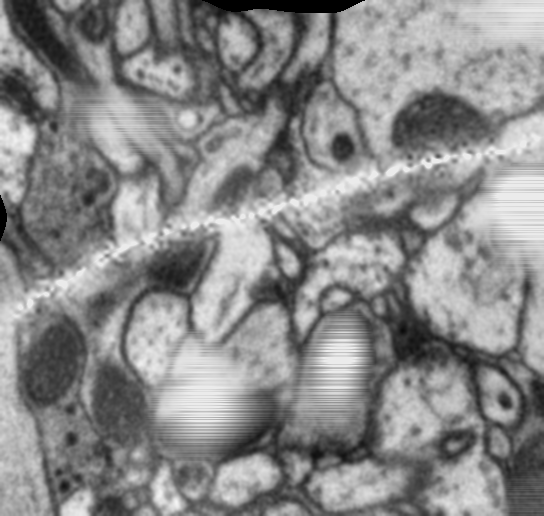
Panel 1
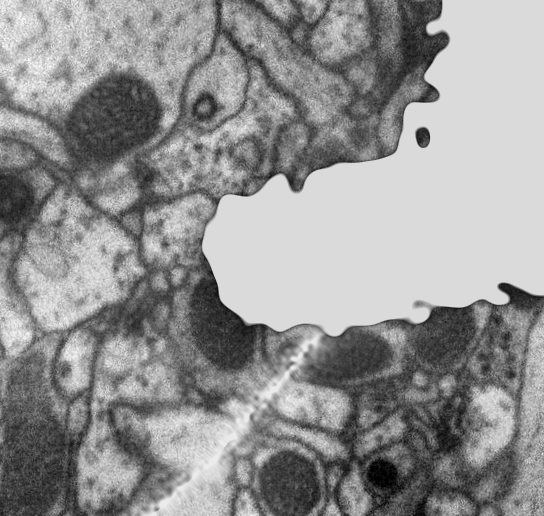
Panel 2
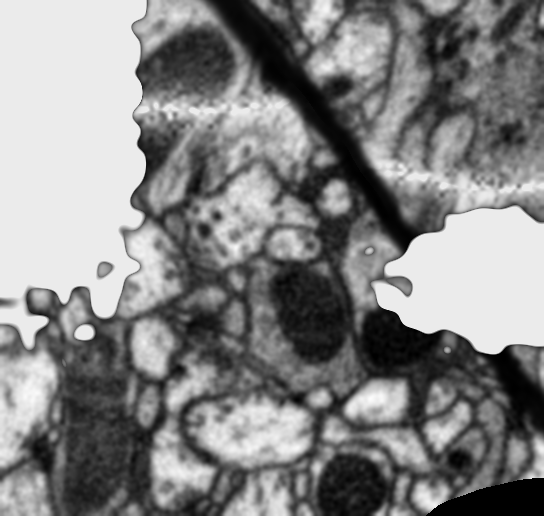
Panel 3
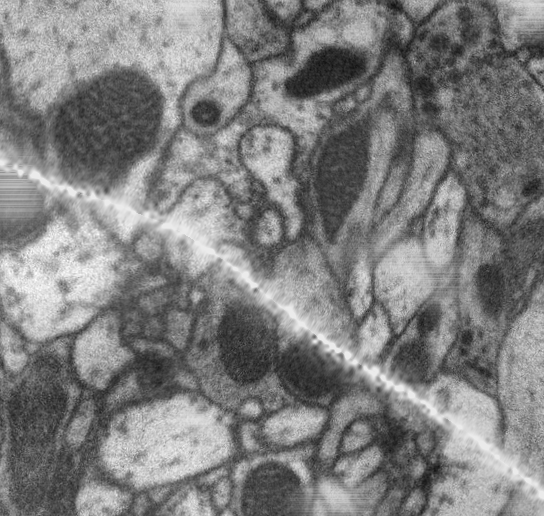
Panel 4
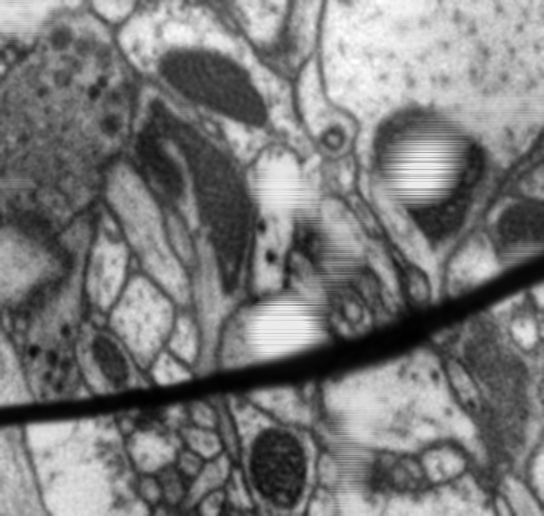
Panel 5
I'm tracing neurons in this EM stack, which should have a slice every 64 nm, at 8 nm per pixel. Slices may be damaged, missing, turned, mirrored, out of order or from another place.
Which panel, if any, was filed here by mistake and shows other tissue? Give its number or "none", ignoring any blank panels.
none

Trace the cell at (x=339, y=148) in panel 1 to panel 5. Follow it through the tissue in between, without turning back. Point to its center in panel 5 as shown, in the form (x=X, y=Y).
(x=333, y=131)

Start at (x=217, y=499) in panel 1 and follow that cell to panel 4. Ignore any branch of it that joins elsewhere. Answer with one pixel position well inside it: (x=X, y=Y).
(x=281, y=430)

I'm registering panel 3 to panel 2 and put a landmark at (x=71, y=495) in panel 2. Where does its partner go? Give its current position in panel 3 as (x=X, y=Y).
(x=142, y=485)

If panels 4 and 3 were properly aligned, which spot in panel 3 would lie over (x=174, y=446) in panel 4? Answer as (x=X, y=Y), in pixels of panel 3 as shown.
(x=251, y=436)

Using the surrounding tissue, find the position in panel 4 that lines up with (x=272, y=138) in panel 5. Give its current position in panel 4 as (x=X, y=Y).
(x=276, y=116)

